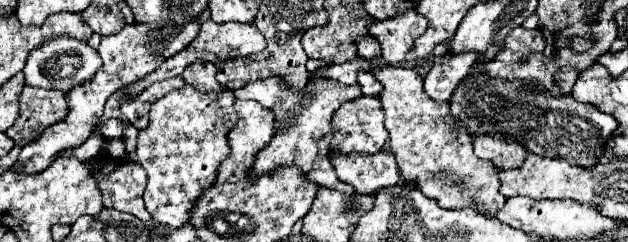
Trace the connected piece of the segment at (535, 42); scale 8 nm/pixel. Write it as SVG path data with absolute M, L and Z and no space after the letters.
M513 28L503 42L503 48L497 52L495 60L521 60L525 58L529 52L539 52L545 42L541 40L541 32L537 30L525 30L525 28Z

